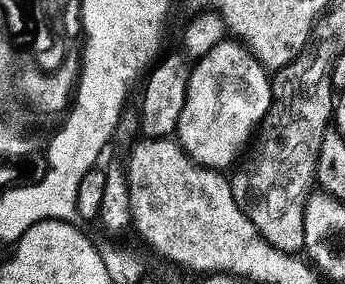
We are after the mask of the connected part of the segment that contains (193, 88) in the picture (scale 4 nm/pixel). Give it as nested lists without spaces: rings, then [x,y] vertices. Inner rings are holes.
[[[237,40],[216,44],[208,56],[193,63],[187,84],[187,98],[176,131],[178,145],[192,161],[199,162],[201,166],[233,167],[243,153],[242,145],[251,141],[268,112],[271,81],[266,67],[260,64],[247,46]]]

